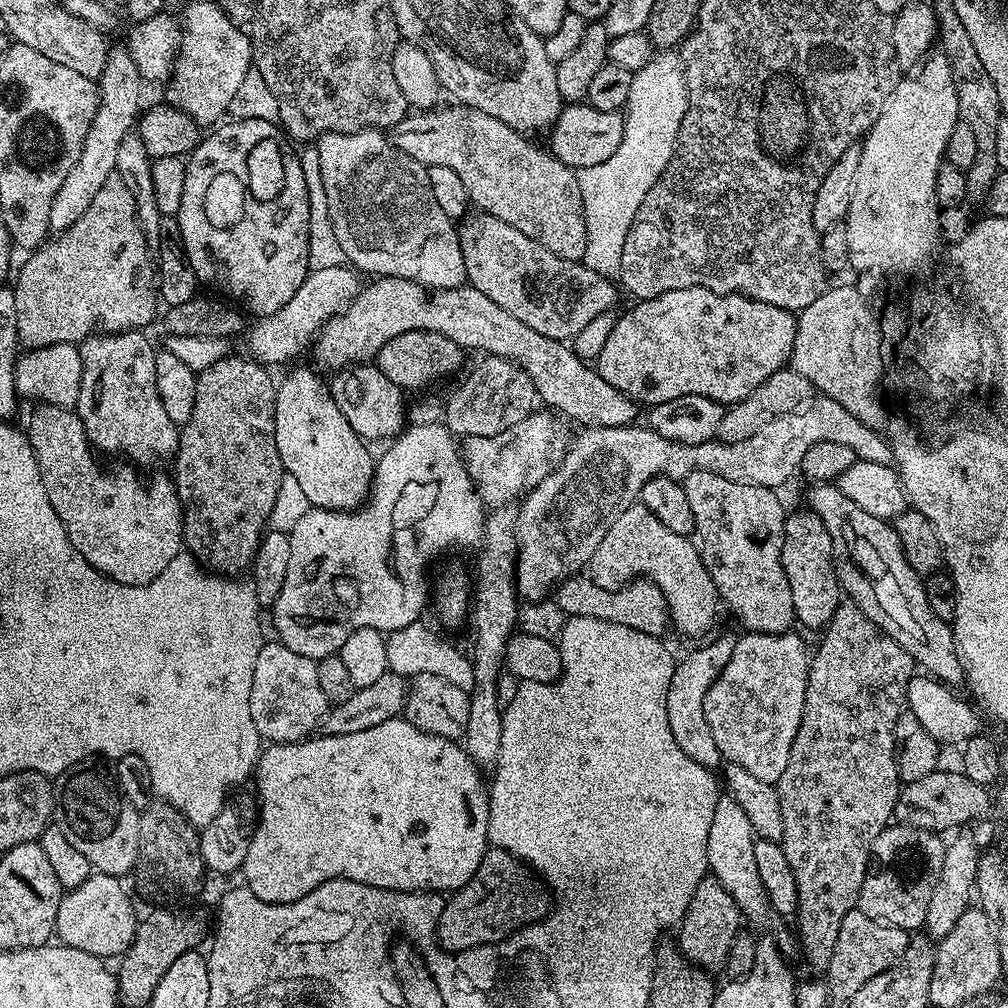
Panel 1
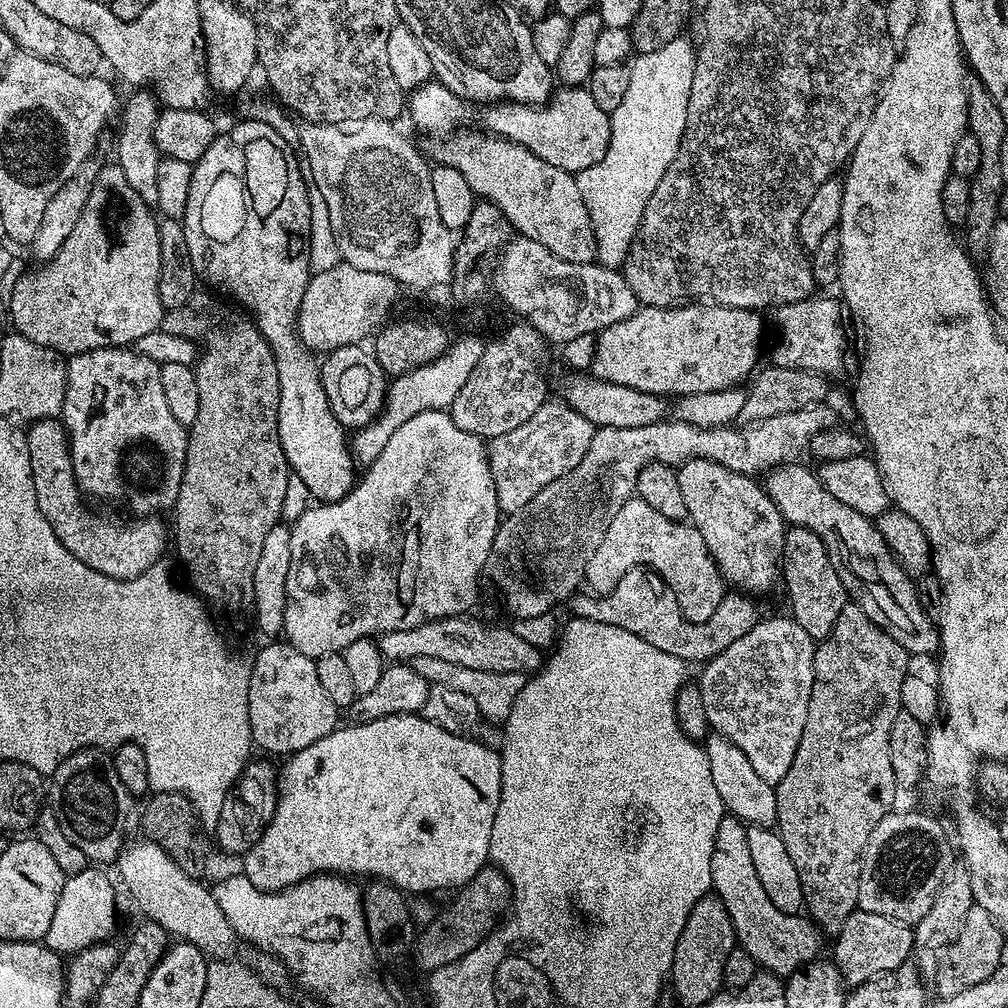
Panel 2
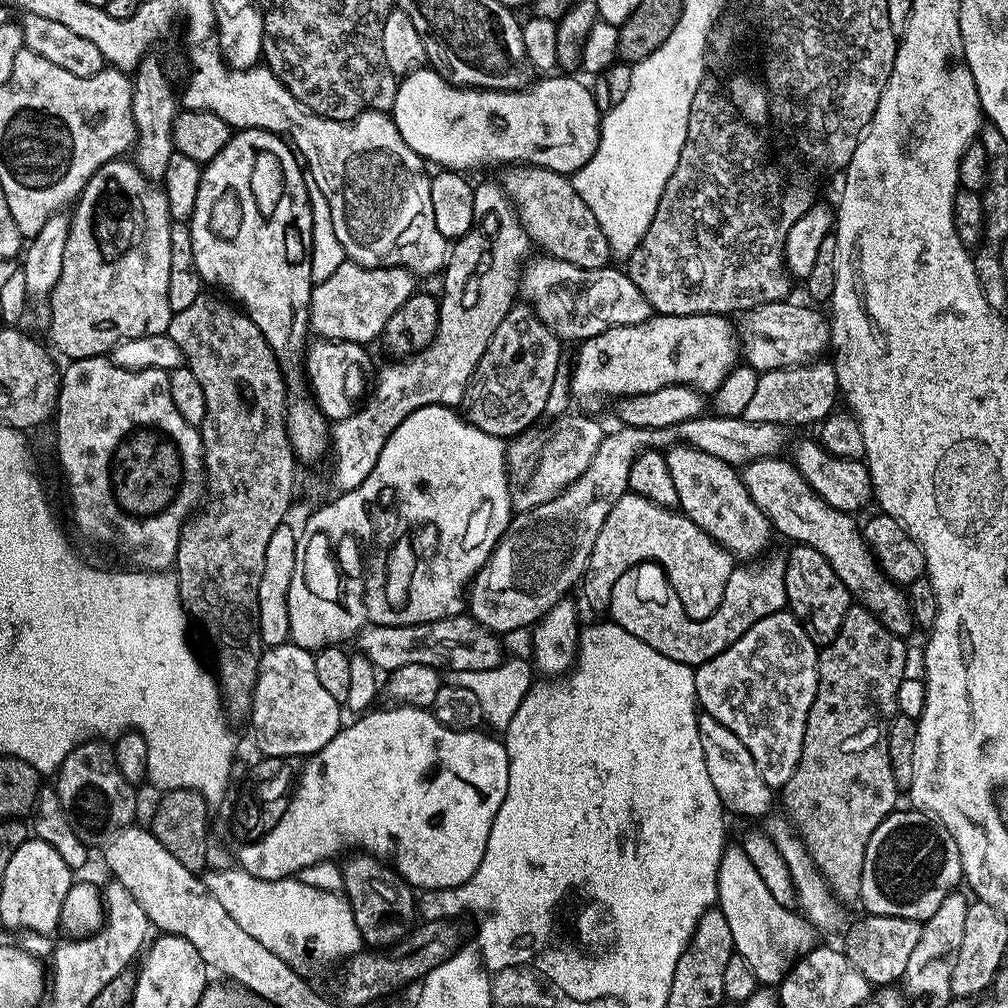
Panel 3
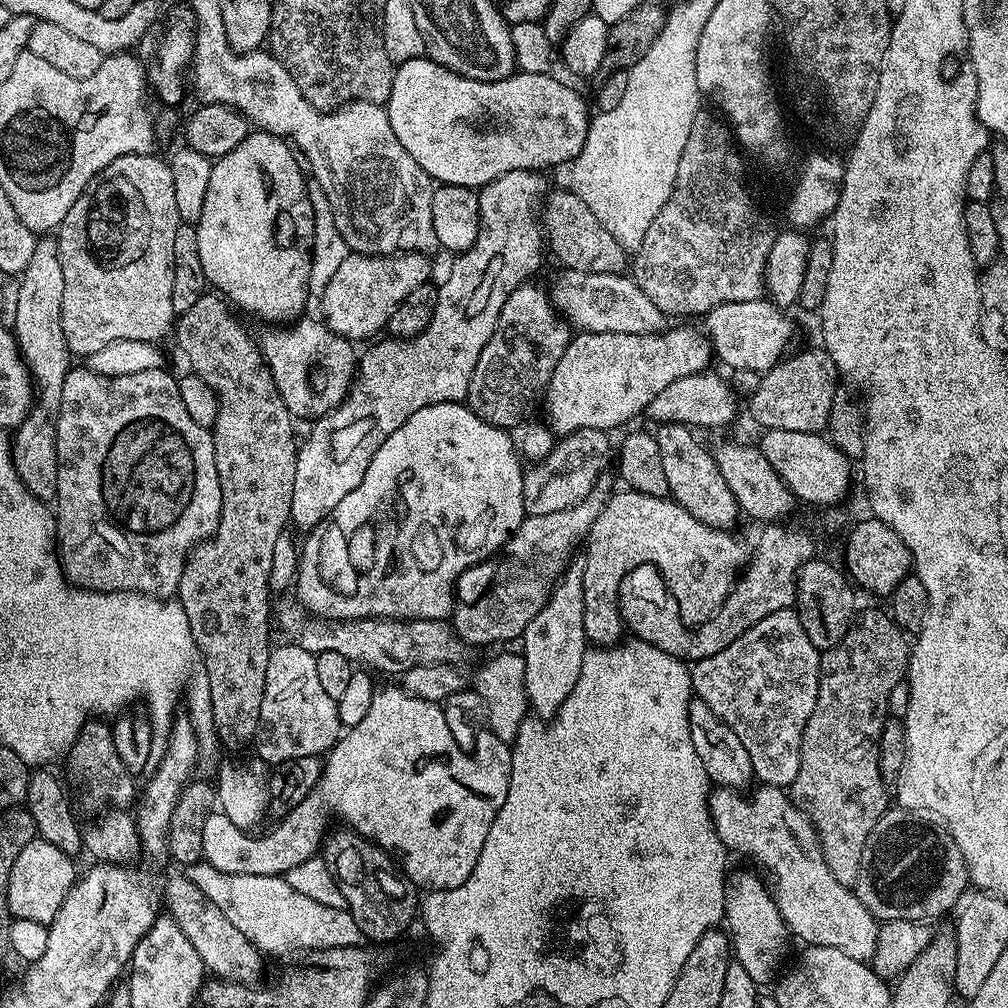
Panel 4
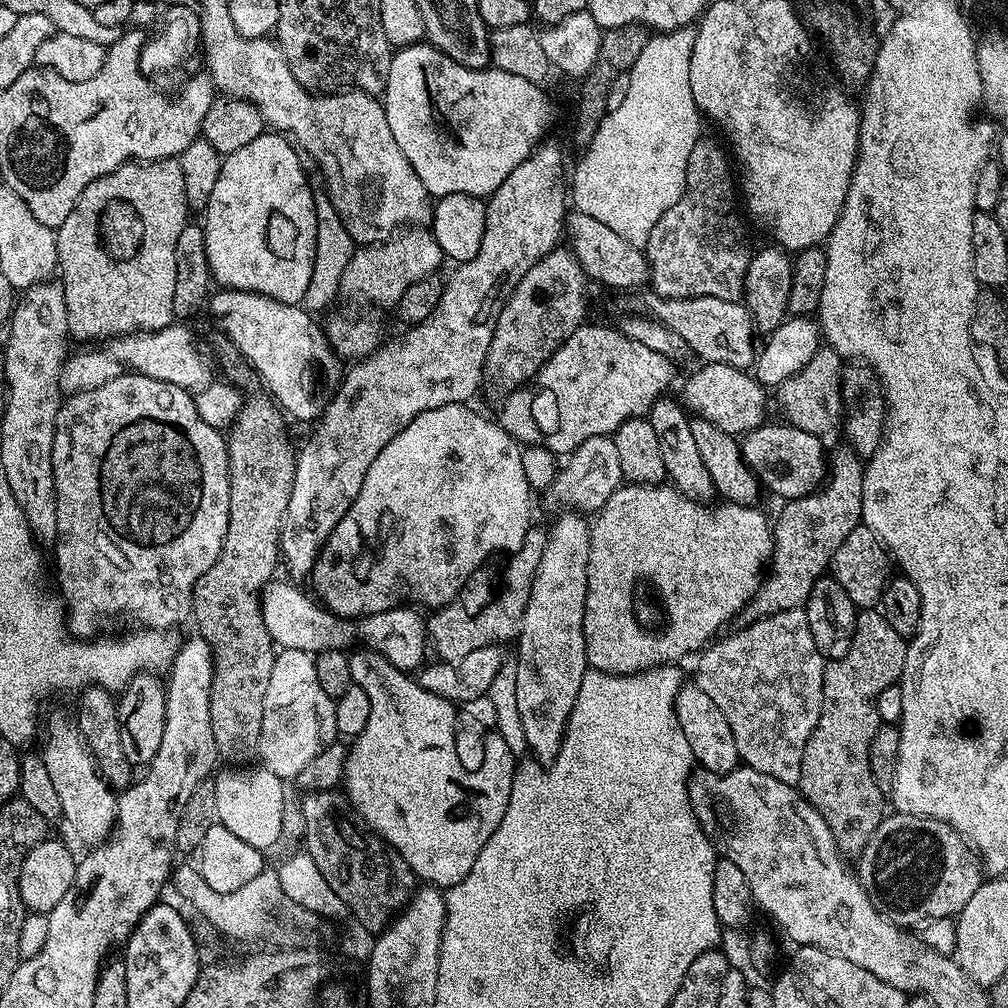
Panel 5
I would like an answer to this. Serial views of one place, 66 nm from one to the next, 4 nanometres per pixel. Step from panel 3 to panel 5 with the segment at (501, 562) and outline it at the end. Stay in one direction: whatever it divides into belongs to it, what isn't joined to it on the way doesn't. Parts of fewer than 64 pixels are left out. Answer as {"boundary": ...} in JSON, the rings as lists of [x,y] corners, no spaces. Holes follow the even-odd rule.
{"boundary":[[[529,530],[522,546],[514,553],[511,553],[508,565],[504,568],[504,585],[500,593],[485,606],[481,612],[471,616],[464,608],[457,606],[445,606],[435,609],[427,617],[426,627],[428,629],[428,643],[431,651],[437,652],[440,660],[461,660],[466,658],[474,650],[482,646],[503,645],[503,640],[515,641],[520,635],[520,623],[526,614],[526,606],[530,602],[530,590],[534,586],[534,578],[540,563],[546,536],[543,531]]]}

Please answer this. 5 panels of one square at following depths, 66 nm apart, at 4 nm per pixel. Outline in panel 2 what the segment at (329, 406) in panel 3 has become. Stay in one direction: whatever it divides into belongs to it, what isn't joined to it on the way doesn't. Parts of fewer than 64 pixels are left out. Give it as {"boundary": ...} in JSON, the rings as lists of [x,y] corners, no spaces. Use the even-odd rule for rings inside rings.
{"boundary":[[[347,344],[327,353],[320,366],[320,377],[326,398],[330,398],[330,410],[334,410],[334,418],[338,418],[345,430],[365,428],[384,408],[389,381],[375,355],[369,349],[367,352],[360,344]]]}

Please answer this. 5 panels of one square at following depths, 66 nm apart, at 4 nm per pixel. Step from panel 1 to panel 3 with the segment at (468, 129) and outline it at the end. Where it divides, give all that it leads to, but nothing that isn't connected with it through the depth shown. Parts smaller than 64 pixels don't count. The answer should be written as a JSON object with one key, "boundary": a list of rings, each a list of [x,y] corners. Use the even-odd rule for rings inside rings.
{"boundary":[[[517,164],[503,169],[502,187],[512,199],[518,218],[529,241],[541,253],[583,268],[602,268],[609,263],[610,253],[606,234],[594,222],[590,206],[578,198],[571,179],[563,172],[536,168],[533,164]]]}

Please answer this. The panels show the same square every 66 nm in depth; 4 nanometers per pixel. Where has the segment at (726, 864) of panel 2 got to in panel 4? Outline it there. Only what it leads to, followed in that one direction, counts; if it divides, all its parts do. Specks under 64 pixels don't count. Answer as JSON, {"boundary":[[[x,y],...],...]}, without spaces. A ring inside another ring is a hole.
{"boundary":[[[740,874],[733,882],[731,879],[725,889],[724,915],[735,961],[745,967],[757,986],[771,985],[783,969],[790,933],[767,885],[752,874]]]}

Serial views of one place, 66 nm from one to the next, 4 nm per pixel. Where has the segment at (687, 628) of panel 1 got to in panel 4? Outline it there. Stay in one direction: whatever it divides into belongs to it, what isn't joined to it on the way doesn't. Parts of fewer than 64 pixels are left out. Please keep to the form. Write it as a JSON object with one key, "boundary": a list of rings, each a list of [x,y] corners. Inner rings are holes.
{"boundary":[[[631,490],[623,491],[617,496],[610,497],[609,500],[603,501],[598,518],[588,531],[586,537],[588,549],[585,550],[584,557],[582,557],[584,565],[584,635],[596,646],[605,643],[604,616],[615,617],[620,611],[622,578],[626,578],[626,574],[635,568],[638,562],[656,565],[670,594],[674,594],[674,598],[678,602],[678,610],[685,624],[695,626],[705,624],[726,602],[726,598],[732,593],[738,579],[742,562],[747,561],[750,556],[749,549],[744,549],[743,542],[735,540],[731,531],[711,528],[698,522],[698,518],[694,518],[694,514],[687,512],[683,506],[668,496],[651,496]]]}

